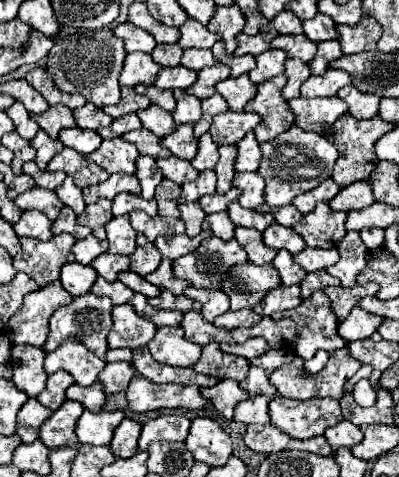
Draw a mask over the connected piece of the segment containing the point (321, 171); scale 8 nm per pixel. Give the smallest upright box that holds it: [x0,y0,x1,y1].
[258,125,338,207]

